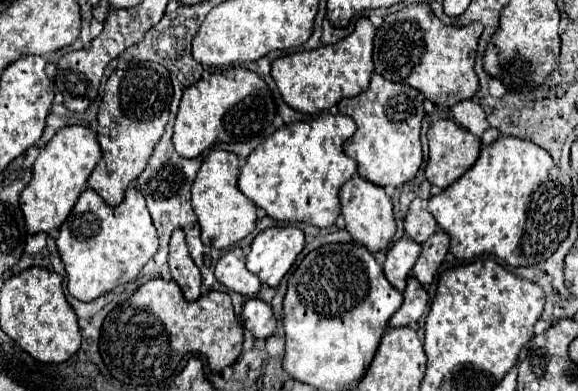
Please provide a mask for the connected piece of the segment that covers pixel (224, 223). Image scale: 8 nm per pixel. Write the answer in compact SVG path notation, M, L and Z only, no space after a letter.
M212 149L204 159L194 185L192 207L202 227L202 243L214 249L228 249L256 227L256 205L238 191L238 157L224 149Z

